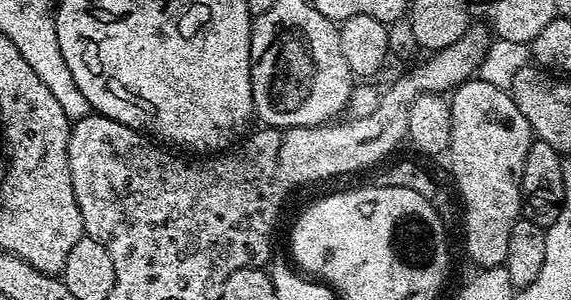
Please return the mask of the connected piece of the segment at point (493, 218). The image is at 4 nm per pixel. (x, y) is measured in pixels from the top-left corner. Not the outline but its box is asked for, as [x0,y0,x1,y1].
[447,79,534,269]

